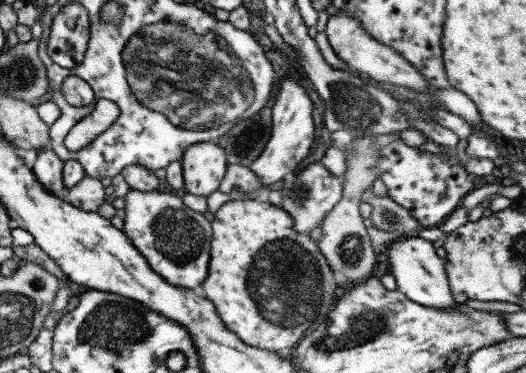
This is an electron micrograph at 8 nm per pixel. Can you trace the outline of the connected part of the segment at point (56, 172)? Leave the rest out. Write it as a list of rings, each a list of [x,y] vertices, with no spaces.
[[[49,147],[36,151],[36,158],[31,168],[35,179],[55,197],[62,198],[65,186],[62,182],[62,161]]]

